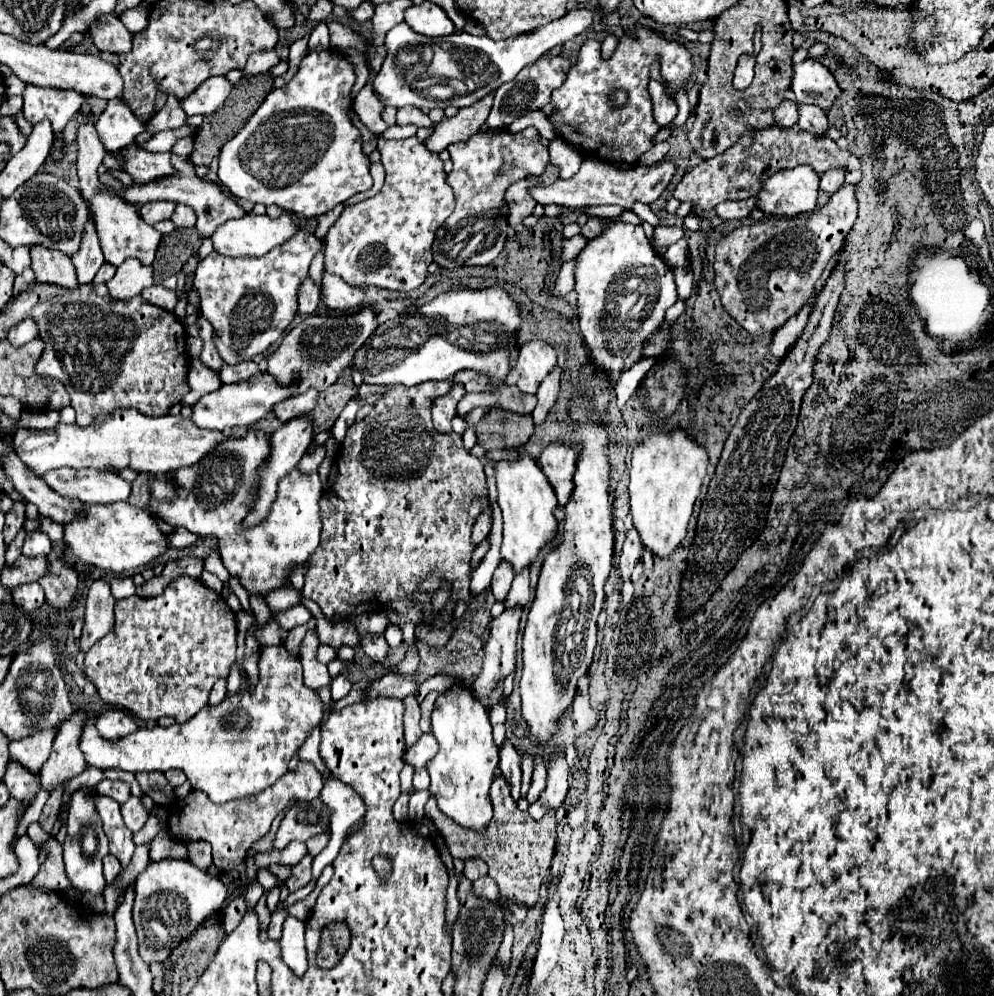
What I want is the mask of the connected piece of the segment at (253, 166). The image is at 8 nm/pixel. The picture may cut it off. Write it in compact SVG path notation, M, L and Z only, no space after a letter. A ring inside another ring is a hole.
M320 51L320 53L308 53L302 63L300 63L300 69L298 73L292 77L290 83L286 83L284 87L280 89L274 89L266 99L264 103L258 107L258 111L252 115L252 119L220 149L220 167L218 167L218 177L222 181L224 187L230 189L232 195L236 197L242 197L242 199L250 199L254 203L262 203L262 205L278 205L282 209L286 209L288 213L294 213L298 217L306 217L306 219L314 219L314 217L320 217L328 211L332 211L338 203L344 203L348 201L352 195L356 193L362 193L362 191L368 191L372 187L372 177L370 177L370 161L368 157L362 153L362 141L360 141L360 131L350 123L350 117L348 117L348 111L352 109L350 107L350 89L356 81L356 75L354 75L354 67L346 61L344 55L336 53L336 51Z

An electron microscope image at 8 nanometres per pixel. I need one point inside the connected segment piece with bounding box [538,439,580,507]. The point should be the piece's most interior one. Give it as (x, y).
(558, 461)

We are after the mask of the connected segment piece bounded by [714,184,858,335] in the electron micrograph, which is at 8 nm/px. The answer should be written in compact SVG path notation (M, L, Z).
M844 184L830 201L810 215L768 219L738 227L716 245L714 285L722 307L750 335L774 333L808 305L828 261L842 251L842 241L858 213L856 185Z

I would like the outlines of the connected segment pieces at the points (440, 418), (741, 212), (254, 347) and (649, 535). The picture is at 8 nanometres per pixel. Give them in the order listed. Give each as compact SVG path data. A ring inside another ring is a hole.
M454 385L448 395L434 401L434 405L432 405L432 421L434 421L434 427L440 433L452 433L450 421L456 417L456 405L464 397L464 393L466 391L464 391L462 385Z
M756 197L744 199L744 201L722 201L714 211L722 221L732 221L732 219L744 219L752 213L756 207Z
M300 229L286 243L274 247L262 257L224 257L212 251L206 259L202 259L196 267L194 287L200 295L200 315L210 321L214 331L214 345L218 355L228 365L238 365L242 361L250 361L254 355L268 351L288 329L292 319L298 313L298 287L302 279L308 277L308 267L312 257L320 249L320 239L306 229Z
M650 431L648 439L634 449L628 485L630 513L644 547L654 555L668 557L686 537L686 525L692 517L706 467L708 455L704 447L684 431Z

